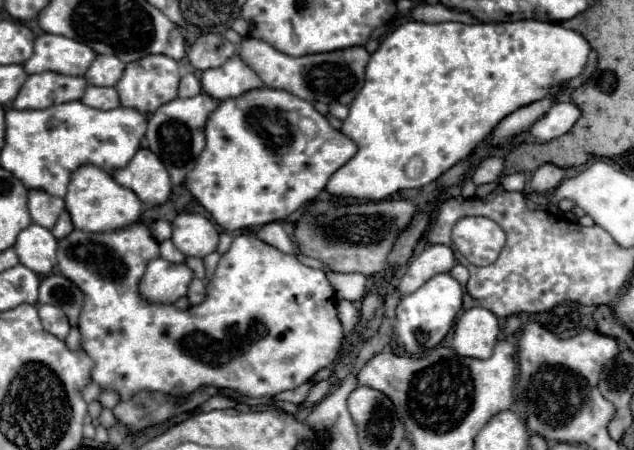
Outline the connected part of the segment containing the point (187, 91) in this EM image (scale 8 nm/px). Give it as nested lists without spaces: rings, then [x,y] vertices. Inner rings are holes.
[[[185,74],[179,82],[179,98],[189,98],[197,96],[201,92],[201,82],[197,80],[195,74]]]

